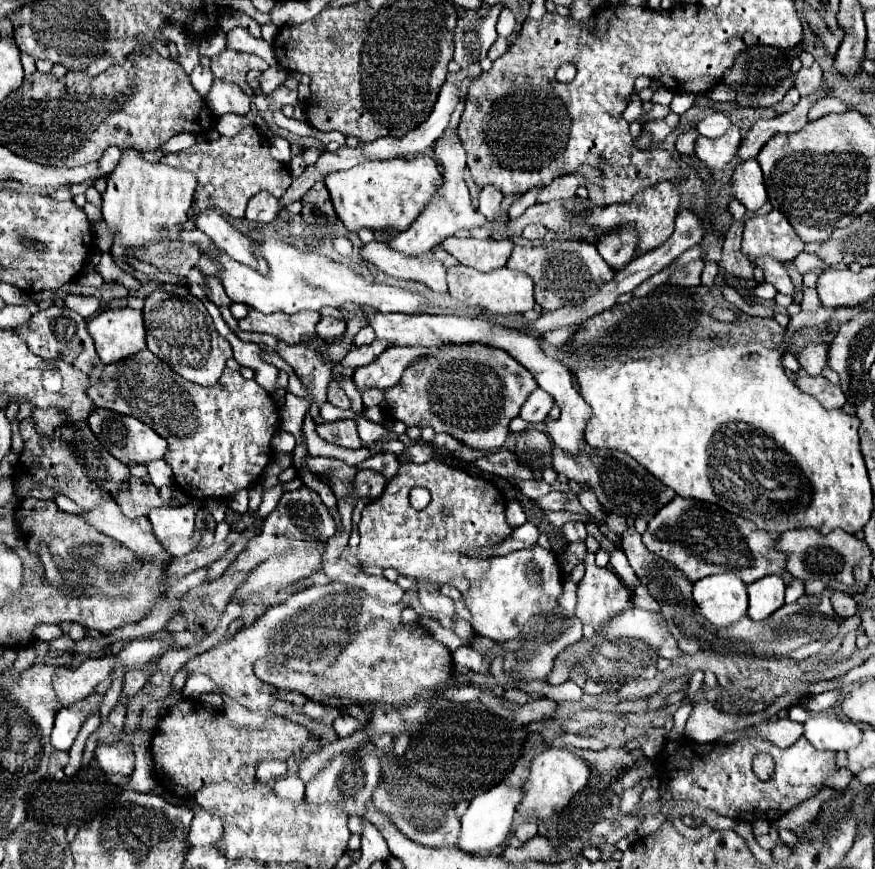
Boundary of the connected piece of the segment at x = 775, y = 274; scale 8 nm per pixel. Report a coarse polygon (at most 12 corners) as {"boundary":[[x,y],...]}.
{"boundary":[[771,256],[755,260],[777,292],[793,296],[793,280]]}

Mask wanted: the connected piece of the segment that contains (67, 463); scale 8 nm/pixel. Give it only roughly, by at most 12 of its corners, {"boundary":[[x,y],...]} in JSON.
{"boundary":[[21,420],[19,498],[115,500],[131,476],[87,422],[41,438]]}

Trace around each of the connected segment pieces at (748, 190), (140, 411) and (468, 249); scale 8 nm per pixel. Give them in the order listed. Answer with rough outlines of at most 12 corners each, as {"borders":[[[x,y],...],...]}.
{"borders":[[[757,160],[733,172],[735,198],[757,212],[767,202],[763,172]],[[149,350],[91,378],[95,406],[169,442],[177,486],[263,476],[277,406],[225,368],[205,388]],[[449,236],[445,250],[459,264],[489,272],[503,268],[511,240]]]}

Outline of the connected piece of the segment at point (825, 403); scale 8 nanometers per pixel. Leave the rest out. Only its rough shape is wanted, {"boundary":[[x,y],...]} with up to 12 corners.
{"boundary":[[797,372],[797,386],[821,402],[823,408],[843,408],[839,384],[823,376]]}

